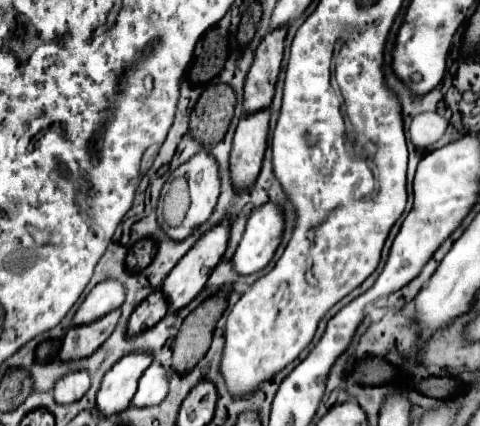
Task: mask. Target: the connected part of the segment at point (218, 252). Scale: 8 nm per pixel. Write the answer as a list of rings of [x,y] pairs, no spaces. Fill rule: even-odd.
[[[222,220],[220,224],[216,224],[214,228],[210,228],[188,252],[186,256],[174,266],[174,270],[170,272],[170,276],[166,278],[166,282],[162,284],[162,292],[166,294],[166,300],[170,304],[170,310],[178,310],[182,306],[186,306],[188,302],[192,302],[198,292],[204,288],[206,280],[210,278],[214,266],[222,260],[226,246],[228,246],[228,238],[230,238],[230,222]]]

